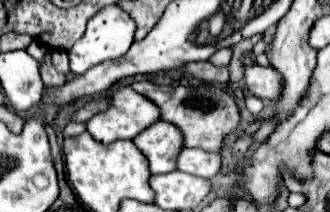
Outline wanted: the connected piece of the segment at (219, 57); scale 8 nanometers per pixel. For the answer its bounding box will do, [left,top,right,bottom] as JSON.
[210,48,232,66]

